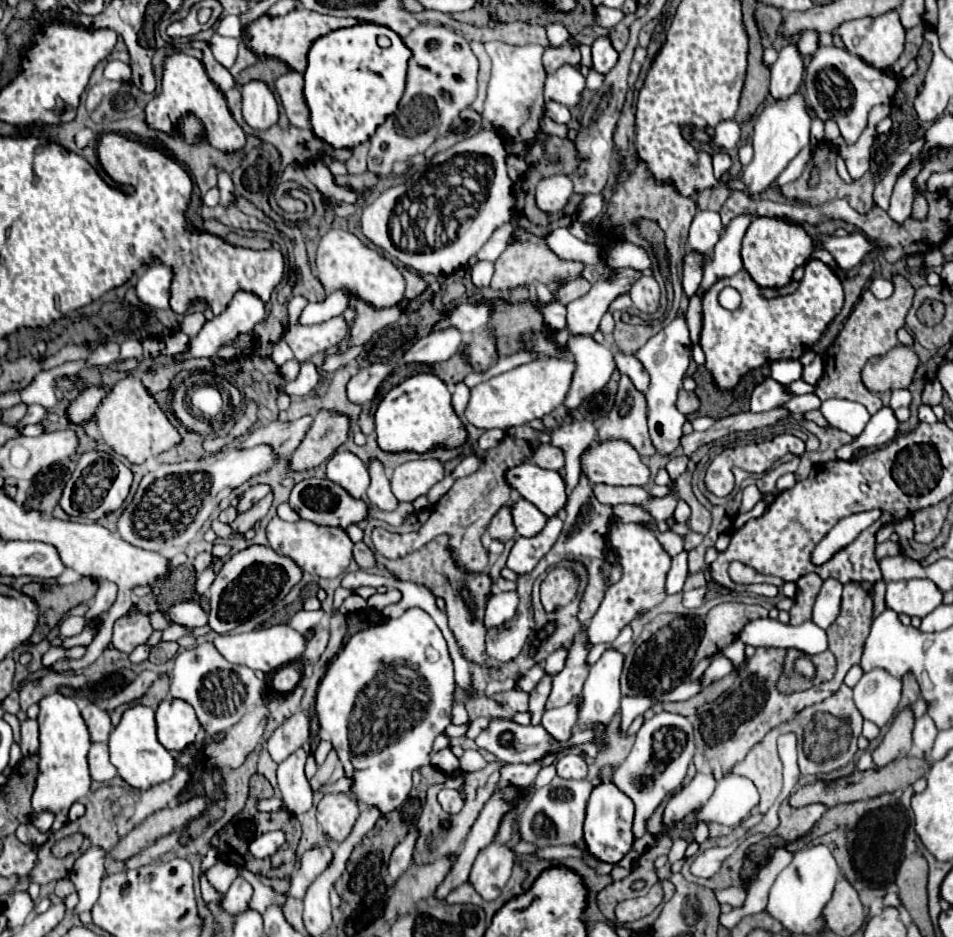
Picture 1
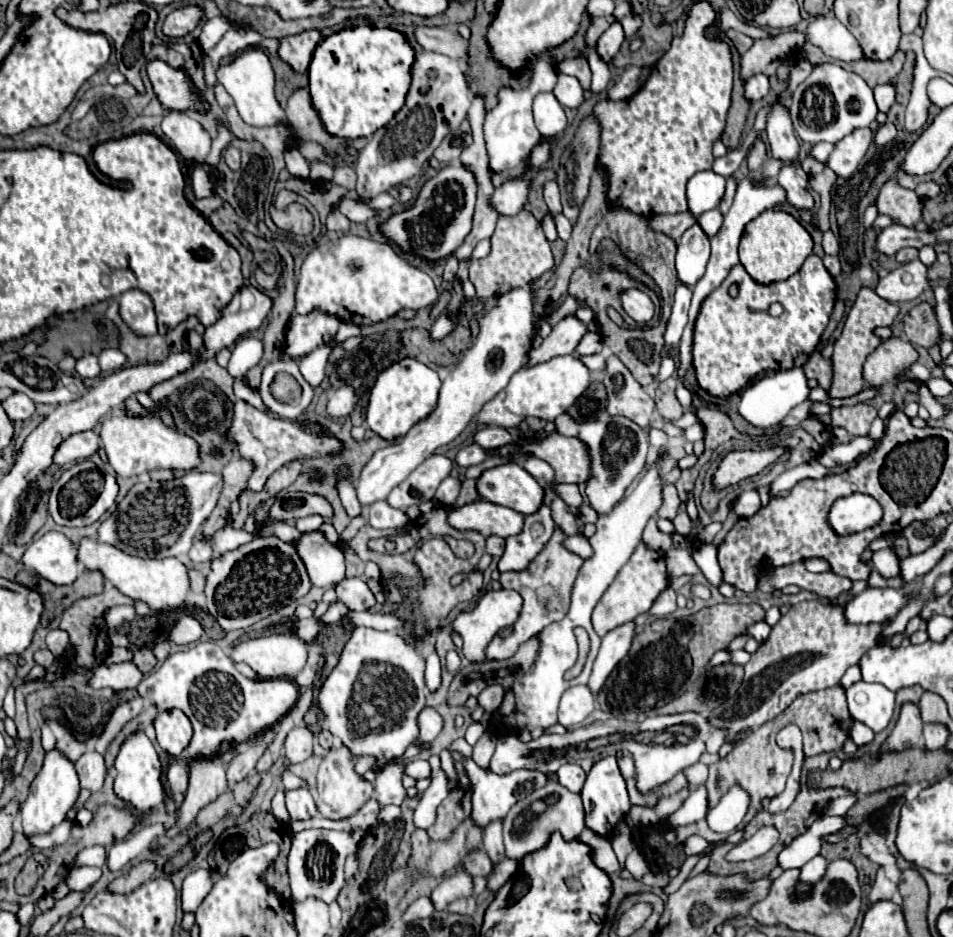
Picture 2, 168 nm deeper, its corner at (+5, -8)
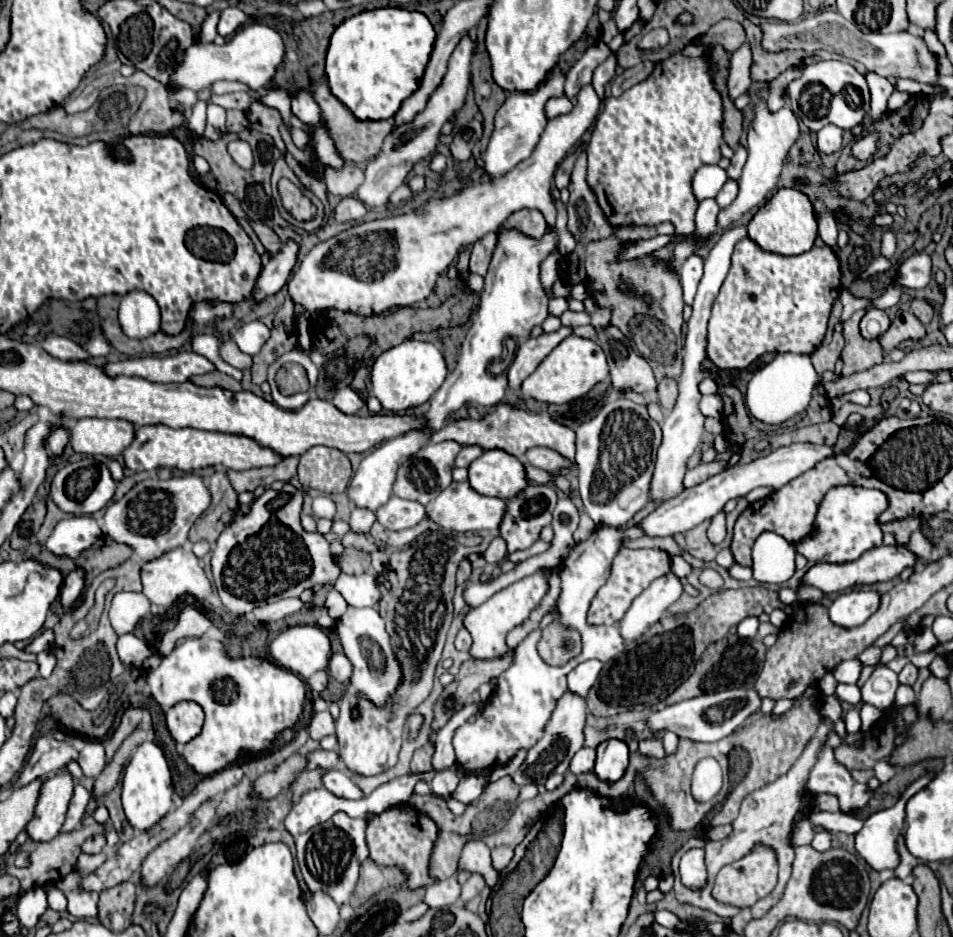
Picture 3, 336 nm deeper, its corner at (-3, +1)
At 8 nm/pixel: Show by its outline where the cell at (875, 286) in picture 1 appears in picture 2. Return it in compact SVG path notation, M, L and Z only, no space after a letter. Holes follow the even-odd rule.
M914 259L882 277L876 287L876 293L892 303L912 301L926 289L928 285L928 279L924 279L926 273L928 269L924 269L924 263L920 259Z

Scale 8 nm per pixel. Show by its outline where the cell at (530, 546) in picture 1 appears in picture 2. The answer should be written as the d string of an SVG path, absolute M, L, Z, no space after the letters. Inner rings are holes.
M542 505L534 515L528 515L524 529L516 537L506 539L506 551L498 561L498 571L524 571L528 563L542 551L554 531L554 519L548 505Z

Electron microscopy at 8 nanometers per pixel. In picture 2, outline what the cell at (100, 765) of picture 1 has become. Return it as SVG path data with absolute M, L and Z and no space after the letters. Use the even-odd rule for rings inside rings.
M88 751L76 761L76 771L80 775L82 789L88 789L90 793L96 793L102 789L106 779L106 765L104 757L98 751Z

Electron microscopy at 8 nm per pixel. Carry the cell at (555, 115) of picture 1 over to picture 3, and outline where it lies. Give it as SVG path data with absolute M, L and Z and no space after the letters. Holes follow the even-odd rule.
M566 96L556 98L556 100L552 100L552 102L548 104L548 118L556 118L556 116L560 116L560 114L568 114L570 110L572 110L572 102L570 102Z

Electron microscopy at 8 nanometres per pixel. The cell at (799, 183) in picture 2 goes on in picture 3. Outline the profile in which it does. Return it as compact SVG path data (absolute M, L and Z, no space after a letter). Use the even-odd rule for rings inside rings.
M814 202L816 214L818 214L818 234L824 240L826 246L834 248L836 246L836 236L838 236L838 224L832 216L832 212L822 204L822 202Z

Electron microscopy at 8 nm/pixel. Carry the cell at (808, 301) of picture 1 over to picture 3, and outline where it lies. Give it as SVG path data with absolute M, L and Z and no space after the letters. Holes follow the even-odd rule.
M744 238L744 242L736 244L728 278L724 280L720 294L712 306L712 316L708 322L708 358L718 368L744 370L764 352L812 354L826 334L828 316L834 300L838 298L838 292L840 264L836 254L828 246L812 248L798 256L782 256L760 250L756 242Z

